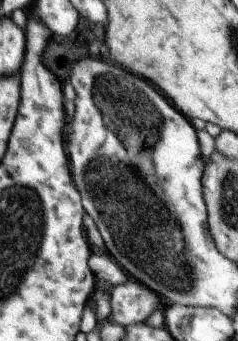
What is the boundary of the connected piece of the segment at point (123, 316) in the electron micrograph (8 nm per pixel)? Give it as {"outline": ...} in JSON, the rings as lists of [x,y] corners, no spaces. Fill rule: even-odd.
{"outline":[[[127,279],[114,287],[110,299],[111,321],[127,325],[146,321],[156,309],[165,306],[156,292],[145,287],[135,279]]]}

